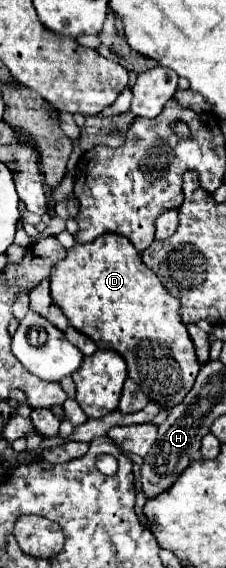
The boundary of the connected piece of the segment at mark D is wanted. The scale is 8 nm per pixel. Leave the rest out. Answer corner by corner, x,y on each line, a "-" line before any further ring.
106,233
92,243
74,245
66,259
54,265
50,275
50,289
54,303
62,309
74,329
94,339
98,349
112,349
122,355
128,365
128,377
136,381
136,385
148,395
150,401
158,403
166,411
176,407
176,403
182,403
184,395
196,381
200,363
196,359
186,325
180,319
180,301
162,287
156,273
142,263
140,253
128,239
116,233

